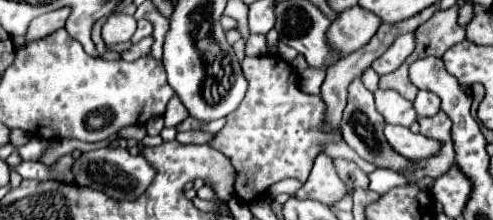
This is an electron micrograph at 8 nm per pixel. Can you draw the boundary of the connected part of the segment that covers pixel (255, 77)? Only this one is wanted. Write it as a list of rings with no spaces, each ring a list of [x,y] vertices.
[[[260,55],[260,57],[246,57],[242,63],[244,77],[248,81],[248,91],[242,103],[234,113],[226,117],[226,125],[210,139],[210,147],[224,153],[232,167],[236,169],[236,183],[234,191],[238,199],[244,203],[252,203],[260,195],[266,195],[268,189],[282,181],[282,179],[298,179],[300,183],[306,181],[314,157],[320,153],[320,145],[326,141],[338,139],[338,131],[332,131],[324,125],[324,103],[320,95],[308,95],[298,87],[296,71],[278,55]]]

